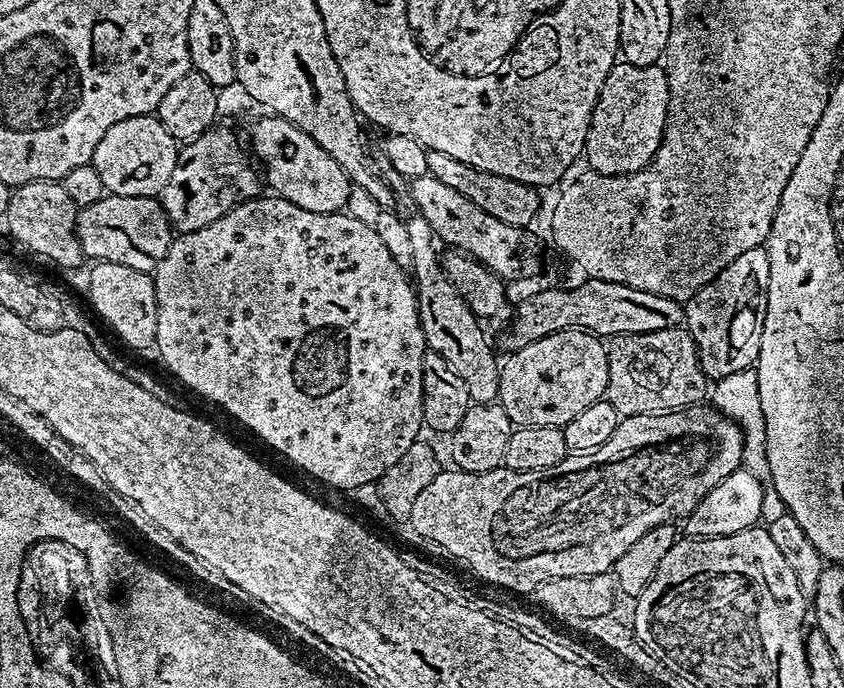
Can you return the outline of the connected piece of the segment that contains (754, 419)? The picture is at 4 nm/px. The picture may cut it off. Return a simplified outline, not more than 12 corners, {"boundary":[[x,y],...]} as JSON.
{"boundary":[[758,372],[715,383],[713,407],[743,430],[742,466],[762,482],[761,521],[787,515],[766,454]]}

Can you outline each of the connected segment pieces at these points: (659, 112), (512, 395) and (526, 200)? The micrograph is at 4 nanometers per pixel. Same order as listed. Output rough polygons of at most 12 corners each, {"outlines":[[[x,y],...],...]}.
{"outlines":[[[660,64],[606,74],[582,153],[600,176],[654,158],[668,121]],[[567,328],[500,366],[513,425],[563,428],[608,391],[605,341]],[[429,151],[428,175],[506,226],[528,228],[541,193]]]}

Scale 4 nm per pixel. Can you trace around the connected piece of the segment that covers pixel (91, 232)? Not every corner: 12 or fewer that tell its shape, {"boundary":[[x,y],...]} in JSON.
{"boundary":[[106,194],[79,209],[89,261],[155,273],[174,229],[159,199]]}

